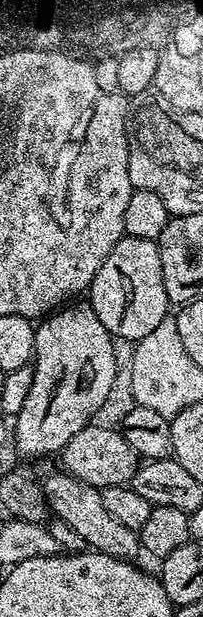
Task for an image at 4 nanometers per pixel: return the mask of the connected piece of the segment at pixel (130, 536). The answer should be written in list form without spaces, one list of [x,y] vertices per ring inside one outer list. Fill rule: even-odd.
[[[57,470],[47,479],[41,480],[42,492],[46,495],[46,505],[52,512],[53,518],[66,522],[72,530],[80,533],[87,548],[108,553],[117,559],[138,561],[138,558],[143,558],[144,552],[139,532],[128,529],[128,525],[120,525],[120,521],[116,521],[112,513],[104,509],[101,490],[67,475],[65,470]]]

